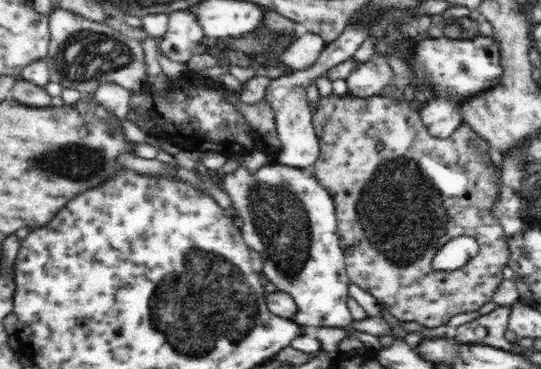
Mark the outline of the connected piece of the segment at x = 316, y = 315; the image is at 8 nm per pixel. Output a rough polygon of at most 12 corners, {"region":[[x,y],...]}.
{"region":[[272,159],[222,187],[312,332],[353,323],[335,205]]}

